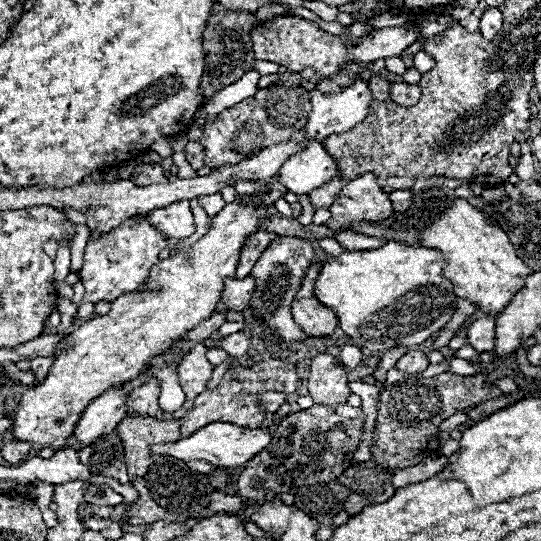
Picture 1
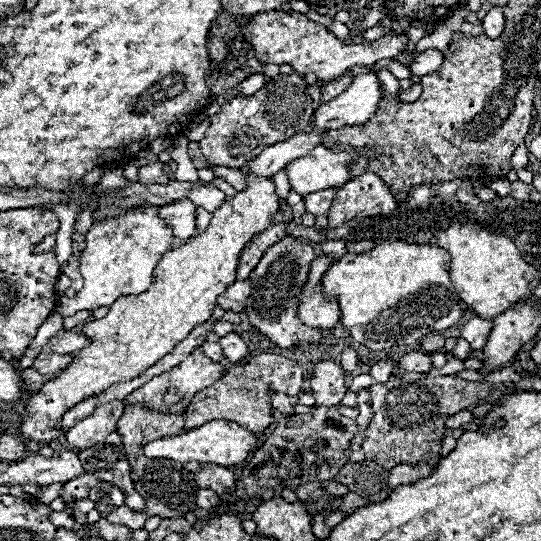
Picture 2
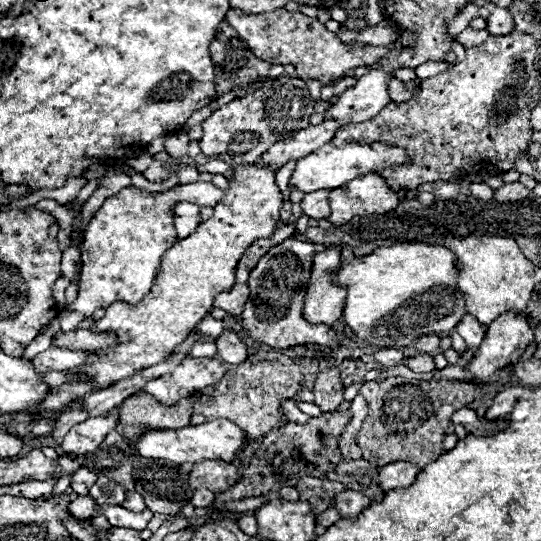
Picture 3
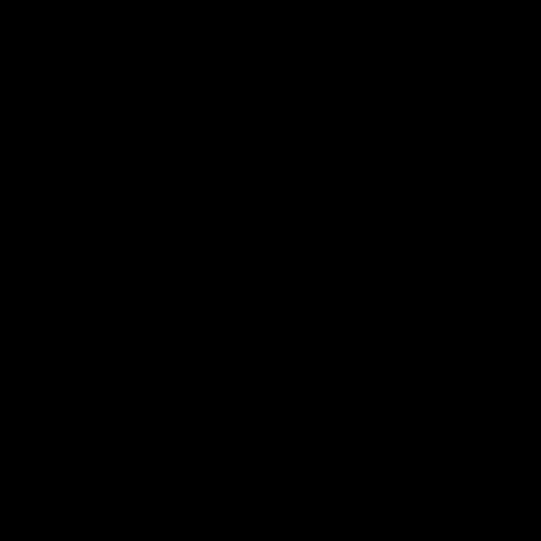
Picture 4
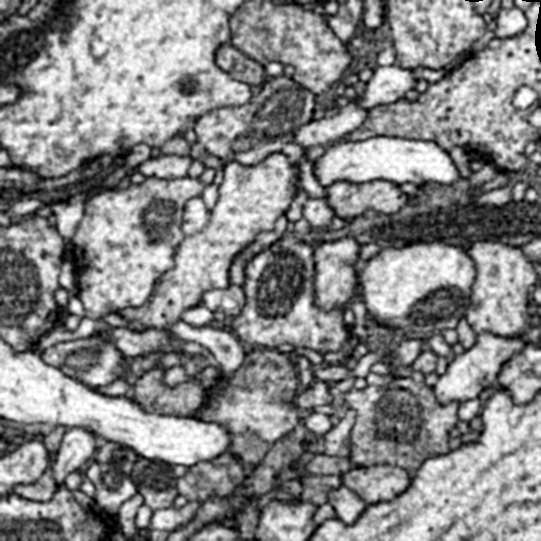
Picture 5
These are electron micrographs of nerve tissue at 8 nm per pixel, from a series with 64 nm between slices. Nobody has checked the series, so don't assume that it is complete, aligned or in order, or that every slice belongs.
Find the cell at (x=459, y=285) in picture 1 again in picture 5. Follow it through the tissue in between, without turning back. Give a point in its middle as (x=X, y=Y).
(x=500, y=294)

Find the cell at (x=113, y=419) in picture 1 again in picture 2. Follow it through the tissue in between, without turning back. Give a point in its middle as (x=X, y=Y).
(x=90, y=432)

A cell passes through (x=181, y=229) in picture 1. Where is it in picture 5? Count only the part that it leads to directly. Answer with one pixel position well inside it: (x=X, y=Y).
(x=197, y=216)

